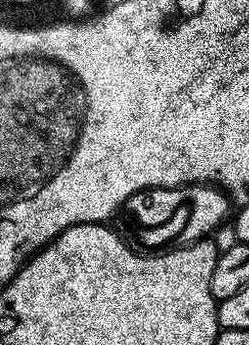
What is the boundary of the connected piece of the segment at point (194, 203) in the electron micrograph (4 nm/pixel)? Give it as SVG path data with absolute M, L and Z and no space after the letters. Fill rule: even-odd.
M212 184L145 188L127 198L120 209L121 216L121 231L126 243L143 254L157 254L171 248L183 248L185 244L194 244L214 234L210 232L231 219L232 200L221 188Z

